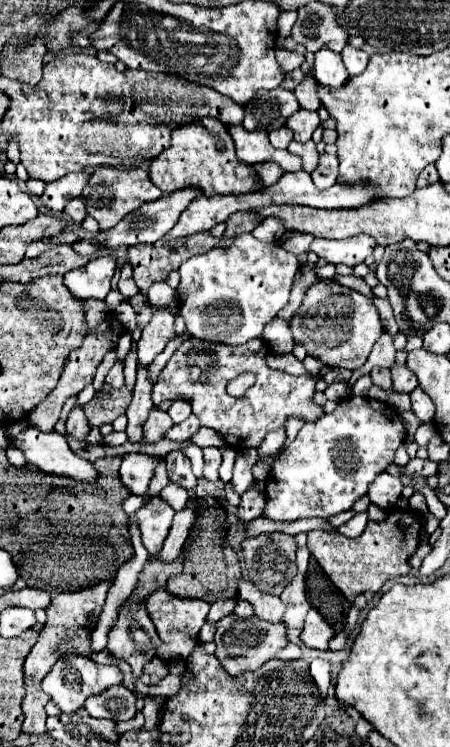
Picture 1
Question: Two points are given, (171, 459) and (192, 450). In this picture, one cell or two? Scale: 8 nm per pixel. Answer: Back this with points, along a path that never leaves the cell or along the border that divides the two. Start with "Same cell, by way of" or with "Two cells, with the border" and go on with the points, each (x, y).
Two cells, with the border (182, 451), (185, 454), (185, 457), (188, 457), (190, 459), (193, 473), (198, 478)

